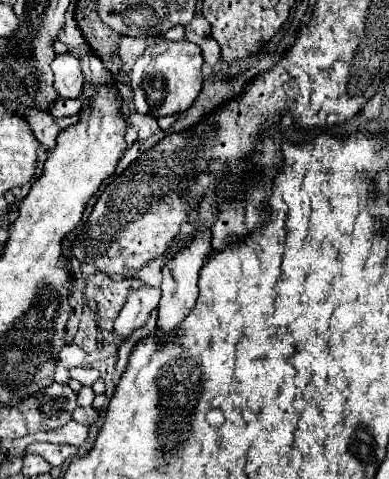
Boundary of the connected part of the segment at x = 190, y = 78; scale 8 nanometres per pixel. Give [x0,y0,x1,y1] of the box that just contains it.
[131,37,205,117]

